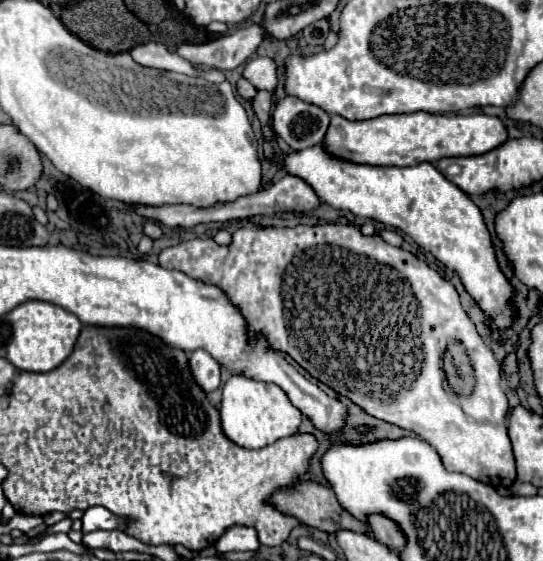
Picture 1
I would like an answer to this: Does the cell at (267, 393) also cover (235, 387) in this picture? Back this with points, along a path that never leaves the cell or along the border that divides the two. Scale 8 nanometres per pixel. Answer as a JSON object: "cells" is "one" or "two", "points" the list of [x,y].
{"cells":"one","points":[[264,397]]}

